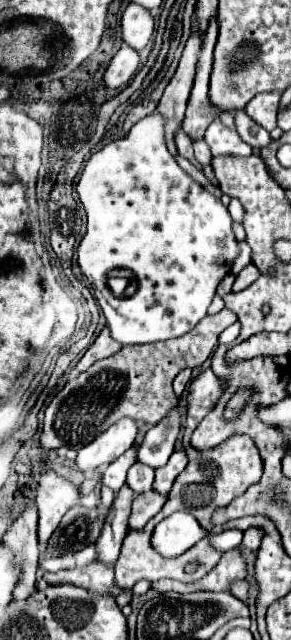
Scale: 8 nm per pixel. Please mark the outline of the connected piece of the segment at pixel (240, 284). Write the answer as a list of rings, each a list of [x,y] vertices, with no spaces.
[[[247,264],[247,266],[237,274],[235,284],[233,284],[233,292],[239,292],[239,290],[243,290],[243,288],[251,286],[259,276],[261,276],[261,272],[259,272],[253,264]]]

